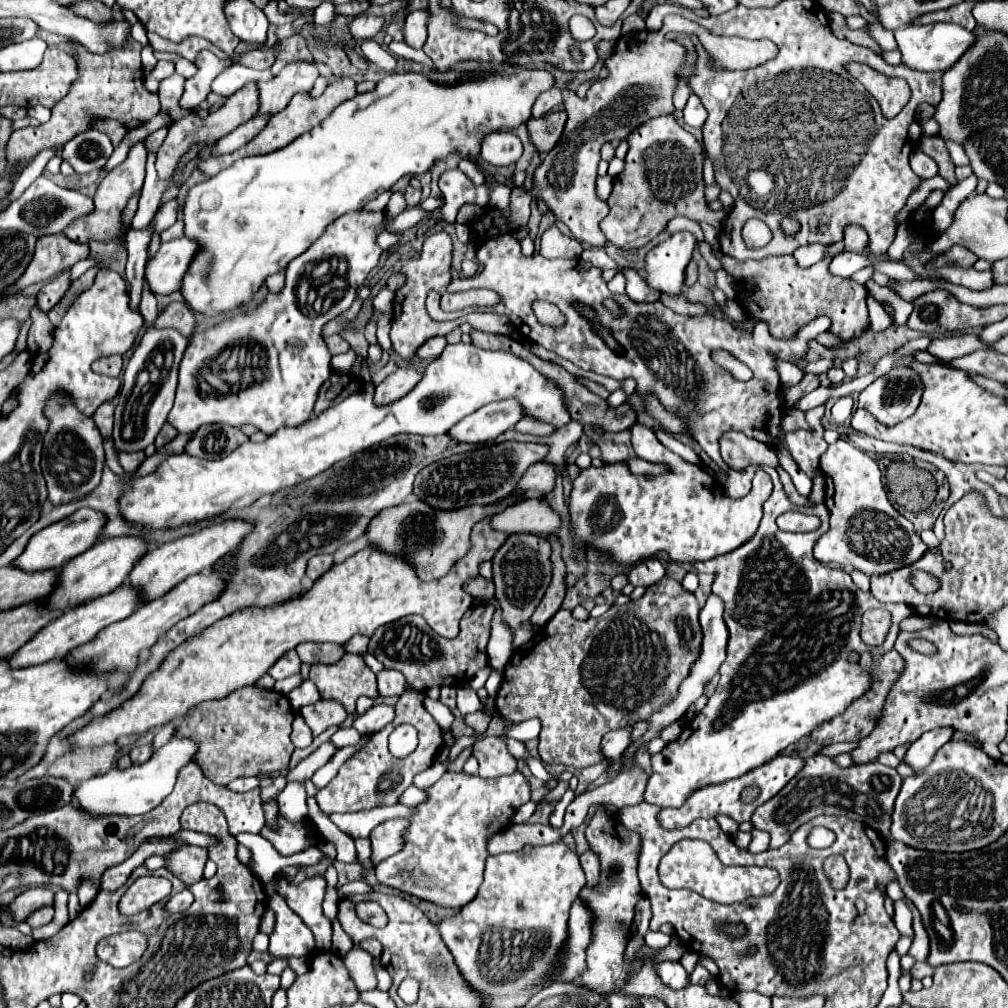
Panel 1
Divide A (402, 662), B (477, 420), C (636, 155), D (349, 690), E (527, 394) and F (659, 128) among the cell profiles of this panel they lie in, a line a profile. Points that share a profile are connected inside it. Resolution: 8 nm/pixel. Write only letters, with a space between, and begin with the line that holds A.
A
B
C F
D
E

